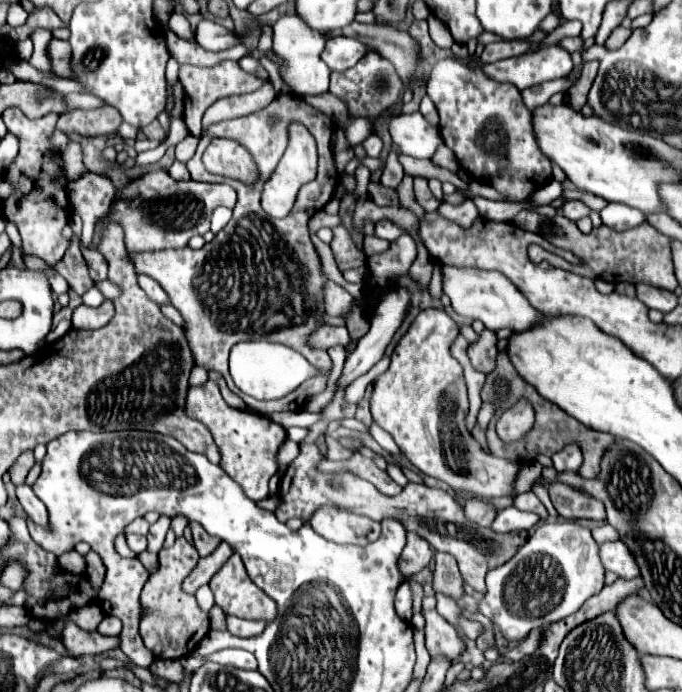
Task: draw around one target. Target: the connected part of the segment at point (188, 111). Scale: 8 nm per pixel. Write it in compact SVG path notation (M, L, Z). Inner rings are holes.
M223 60L223 62L219 62L219 64L211 66L211 68L199 68L199 66L191 66L191 64L183 64L183 66L179 66L179 82L183 84L183 92L185 92L185 98L183 98L183 104L185 104L183 120L185 120L185 124L187 124L187 128L189 128L189 132L193 136L201 134L203 114L213 102L217 102L219 98L225 98L225 96L255 92L263 84L267 84L265 78L257 78L253 74L245 74L235 60Z

